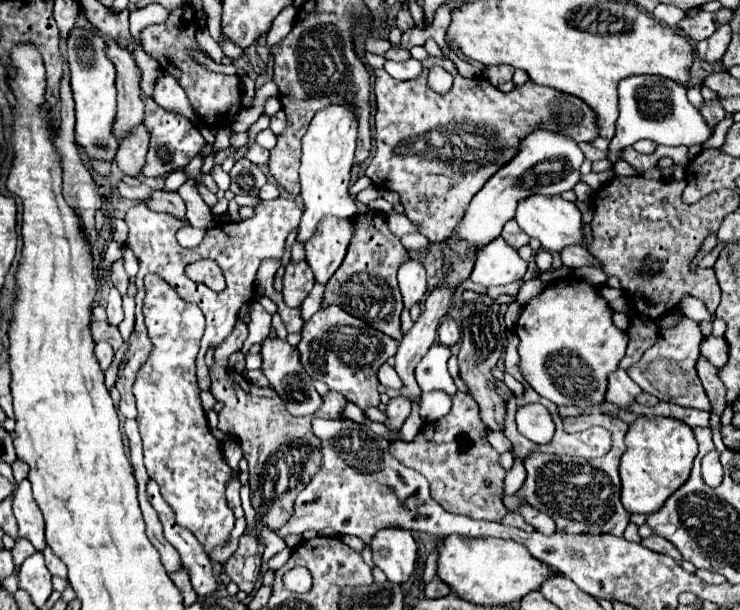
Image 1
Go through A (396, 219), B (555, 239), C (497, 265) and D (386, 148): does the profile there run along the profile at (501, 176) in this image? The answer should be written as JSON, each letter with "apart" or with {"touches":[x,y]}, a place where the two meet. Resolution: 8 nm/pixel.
{"A":"apart","B":{"touches":[529,196]},"C":{"touches":[488,242]},"D":{"touches":[507,162]}}

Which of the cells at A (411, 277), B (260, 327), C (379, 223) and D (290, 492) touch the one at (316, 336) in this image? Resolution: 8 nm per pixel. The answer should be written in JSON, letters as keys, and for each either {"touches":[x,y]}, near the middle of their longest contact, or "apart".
{"A":"apart","B":"apart","C":{"touches":[362,320]},"D":{"touches":[340,394]}}

